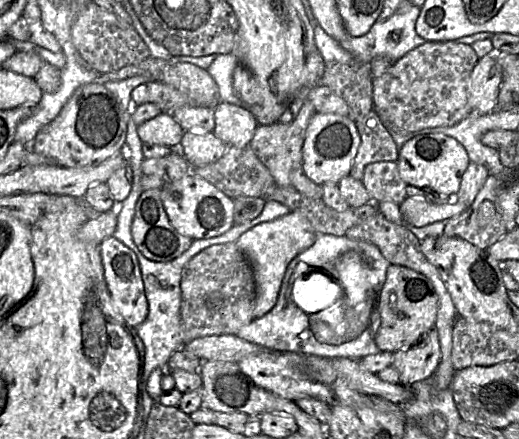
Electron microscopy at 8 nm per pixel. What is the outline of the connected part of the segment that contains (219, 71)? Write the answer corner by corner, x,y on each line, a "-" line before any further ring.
232,53
218,54
207,71
217,84
220,101
243,106
233,89
233,72
238,62

